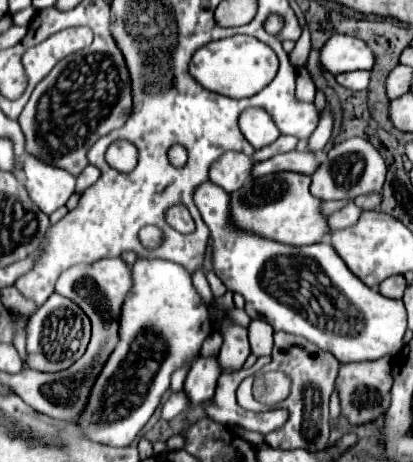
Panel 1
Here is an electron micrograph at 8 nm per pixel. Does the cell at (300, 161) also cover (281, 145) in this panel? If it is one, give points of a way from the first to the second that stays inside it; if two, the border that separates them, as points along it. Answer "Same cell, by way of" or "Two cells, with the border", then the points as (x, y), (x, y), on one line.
Two cells, with the border (255, 163), (263, 162), (264, 160), (269, 160), (270, 158), (277, 156), (278, 154), (285, 154), (286, 152), (291, 152), (292, 150), (296, 149)

